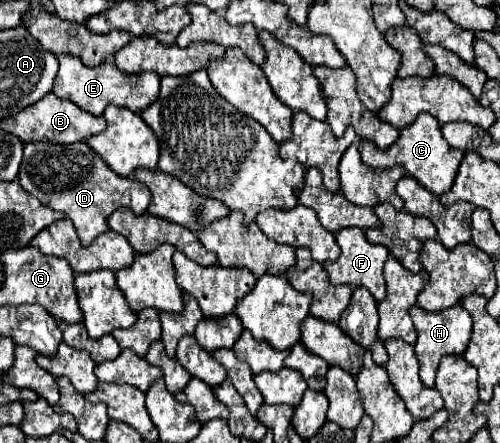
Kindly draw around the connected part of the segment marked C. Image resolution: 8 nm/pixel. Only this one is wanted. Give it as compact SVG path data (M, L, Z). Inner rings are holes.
M423 113L417 117L417 121L413 121L413 125L401 129L399 139L387 151L377 151L371 141L361 141L359 151L361 151L363 163L373 167L373 169L391 169L395 165L405 167L407 173L411 177L415 177L421 185L425 185L425 189L429 189L433 195L443 195L445 191L451 189L455 175L457 175L457 169L459 169L459 163L465 157L463 151L453 149L443 139L441 129L437 125L437 119L423 115Z

